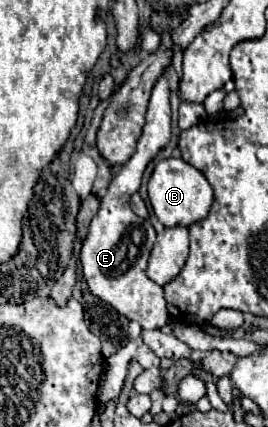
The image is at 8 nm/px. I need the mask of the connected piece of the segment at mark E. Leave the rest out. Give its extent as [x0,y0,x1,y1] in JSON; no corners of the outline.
[79,75,171,329]

